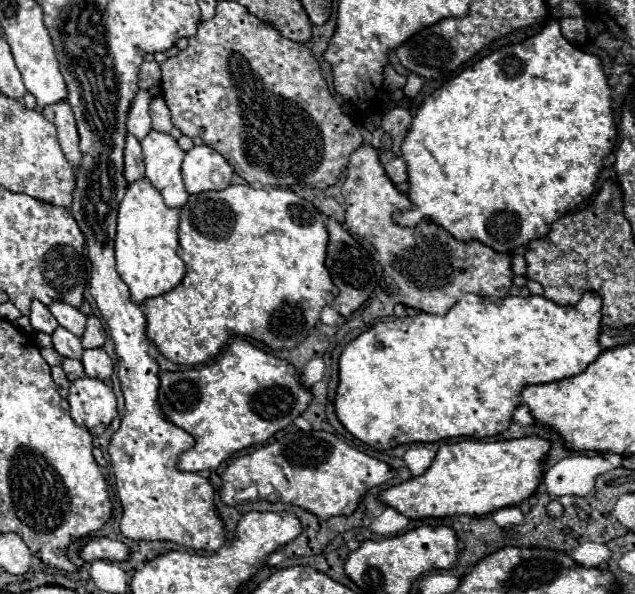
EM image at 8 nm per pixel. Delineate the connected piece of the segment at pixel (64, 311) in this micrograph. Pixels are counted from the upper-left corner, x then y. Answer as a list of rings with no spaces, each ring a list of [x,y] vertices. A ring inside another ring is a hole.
[[[63,301],[51,303],[49,309],[51,309],[51,313],[55,315],[55,319],[59,321],[61,327],[69,329],[77,337],[83,335],[83,331],[85,331],[85,319],[87,317],[79,309],[75,309],[75,307],[71,307],[69,303],[63,303]]]

